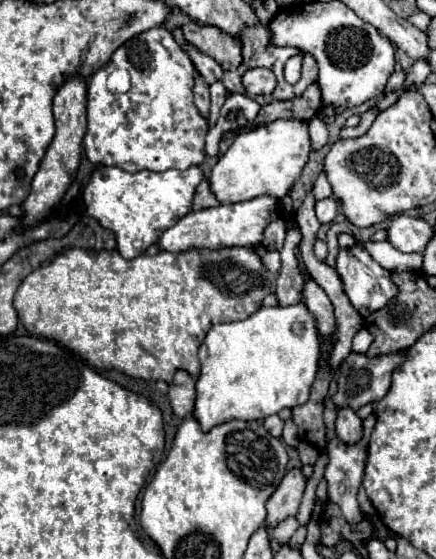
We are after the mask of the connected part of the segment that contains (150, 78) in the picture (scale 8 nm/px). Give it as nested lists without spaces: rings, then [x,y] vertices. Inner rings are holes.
[[[164,27],[148,29],[120,45],[106,67],[90,77],[86,157],[96,165],[114,165],[130,173],[200,165],[206,155],[204,135],[208,123],[194,105],[194,75],[194,63]],[[120,67],[130,71],[132,87],[124,95],[114,95],[106,89],[106,77],[112,69]]]

